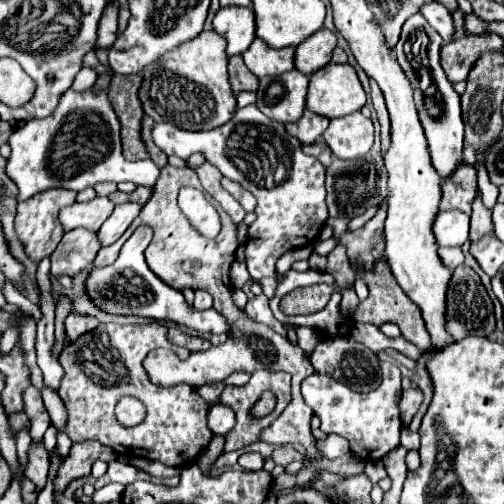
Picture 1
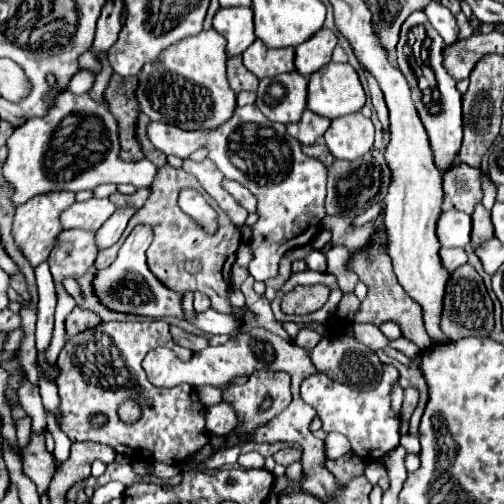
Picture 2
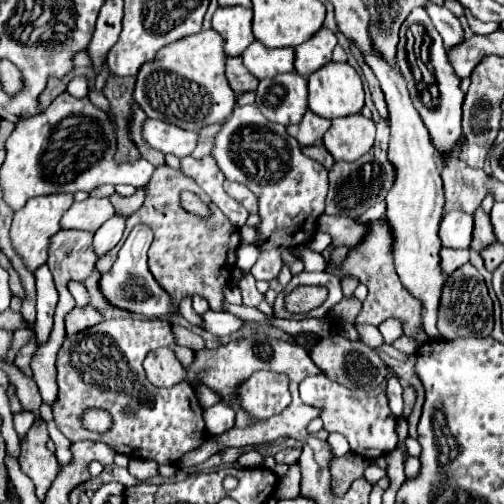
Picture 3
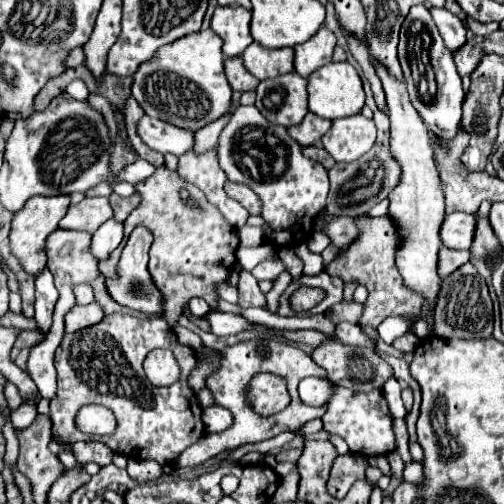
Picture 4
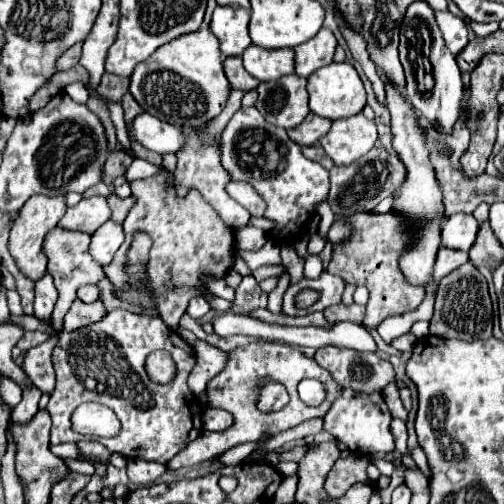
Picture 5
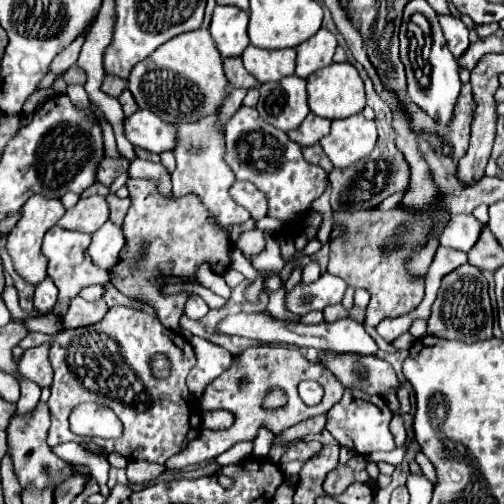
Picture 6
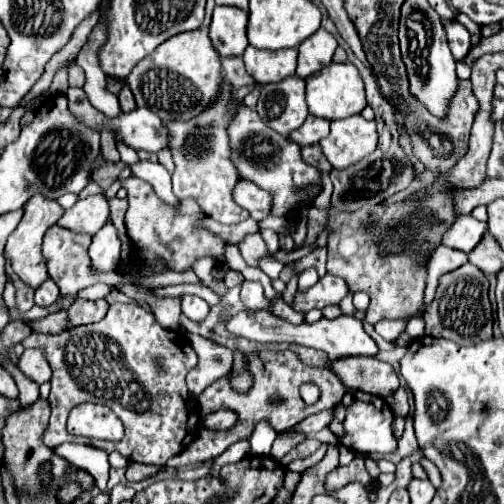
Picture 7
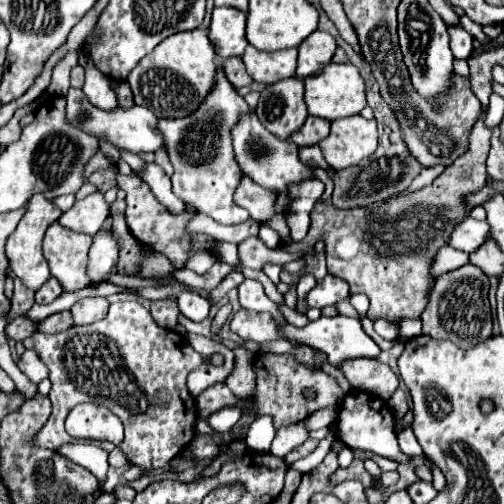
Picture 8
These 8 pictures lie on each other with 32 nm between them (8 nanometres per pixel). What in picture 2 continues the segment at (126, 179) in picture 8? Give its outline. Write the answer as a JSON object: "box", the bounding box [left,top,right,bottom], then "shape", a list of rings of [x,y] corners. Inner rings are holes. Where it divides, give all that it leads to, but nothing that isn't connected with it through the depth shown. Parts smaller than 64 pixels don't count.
{"box":[94,164,244,328],"shape":[[[166,164],[164,168],[158,170],[152,188],[150,188],[150,198],[146,200],[146,204],[136,212],[136,216],[130,220],[128,228],[124,230],[118,244],[106,250],[100,250],[94,266],[100,268],[108,268],[114,260],[116,260],[118,250],[128,238],[128,234],[132,232],[132,228],[136,224],[148,224],[154,230],[154,240],[150,244],[150,248],[146,250],[146,258],[150,264],[152,274],[168,288],[172,290],[200,290],[204,294],[210,296],[212,300],[212,308],[222,312],[222,314],[230,314],[236,320],[240,320],[240,328],[244,326],[244,320],[234,314],[234,308],[228,300],[228,288],[230,288],[230,268],[236,262],[236,250],[240,246],[240,228],[234,226],[230,222],[230,218],[226,216],[226,212],[216,204],[212,206],[218,212],[218,222],[220,228],[214,236],[208,236],[204,230],[200,230],[180,208],[178,208],[178,192],[182,188],[194,188],[200,190],[204,194],[204,198],[210,202],[208,194],[202,190],[202,186],[198,184],[198,180],[190,174],[184,172],[182,168],[172,168],[170,164]]]}

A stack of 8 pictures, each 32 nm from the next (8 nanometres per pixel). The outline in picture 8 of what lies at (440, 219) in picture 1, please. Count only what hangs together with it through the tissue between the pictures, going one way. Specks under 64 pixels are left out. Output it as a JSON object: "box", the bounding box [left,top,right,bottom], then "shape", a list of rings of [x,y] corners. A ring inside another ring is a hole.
{"box":[448,216,490,254],"shape":[[[466,216],[448,236],[448,246],[462,250],[466,254],[474,252],[486,238],[490,236],[490,228],[486,222],[478,222],[472,216]]]}

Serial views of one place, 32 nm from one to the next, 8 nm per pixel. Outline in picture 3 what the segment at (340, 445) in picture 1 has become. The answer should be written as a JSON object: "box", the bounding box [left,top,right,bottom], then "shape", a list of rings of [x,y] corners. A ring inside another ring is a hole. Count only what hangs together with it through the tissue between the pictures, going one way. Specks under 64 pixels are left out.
{"box":[327,433,350,458],"shape":[[[330,433],[327,442],[332,448],[334,458],[343,456],[350,451],[350,446],[346,438],[339,433]]]}

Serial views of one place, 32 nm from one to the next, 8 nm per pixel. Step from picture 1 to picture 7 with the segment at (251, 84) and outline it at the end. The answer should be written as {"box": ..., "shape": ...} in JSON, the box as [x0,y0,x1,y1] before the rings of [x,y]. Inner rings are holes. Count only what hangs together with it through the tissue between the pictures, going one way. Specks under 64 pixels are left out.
{"box":[222,58,254,88],"shape":[[[224,58],[222,68],[224,68],[224,78],[232,88],[242,88],[242,86],[254,84],[254,78],[246,72],[242,58]]]}

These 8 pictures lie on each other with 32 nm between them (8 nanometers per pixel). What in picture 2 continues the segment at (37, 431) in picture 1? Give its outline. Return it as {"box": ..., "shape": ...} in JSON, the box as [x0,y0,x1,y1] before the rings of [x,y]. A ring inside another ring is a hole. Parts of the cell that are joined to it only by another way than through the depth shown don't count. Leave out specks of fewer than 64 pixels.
{"box":[20,382,46,434],"shape":[[[24,382],[24,388],[20,388],[20,404],[32,418],[32,434],[42,434],[46,430],[46,410],[42,406],[38,388],[30,382]]]}

